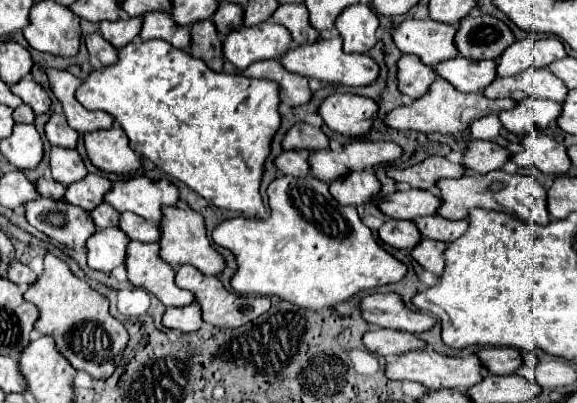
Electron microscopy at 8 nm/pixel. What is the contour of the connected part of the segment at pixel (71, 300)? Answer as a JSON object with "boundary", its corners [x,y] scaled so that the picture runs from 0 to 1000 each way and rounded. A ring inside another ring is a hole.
{"boundary":[[[85,628],[78,633],[78,677],[47,717],[43,742],[61,752],[71,772],[61,821],[88,831],[99,866],[133,921],[147,921],[165,940],[189,940],[196,931],[196,916],[210,901],[224,826],[217,806],[189,777],[185,737],[158,717],[147,692],[130,687],[113,648]]]}

